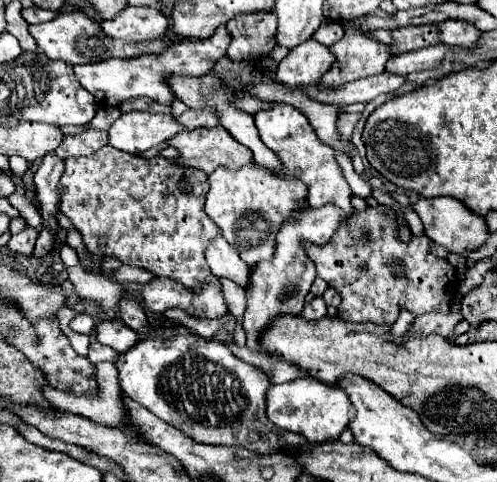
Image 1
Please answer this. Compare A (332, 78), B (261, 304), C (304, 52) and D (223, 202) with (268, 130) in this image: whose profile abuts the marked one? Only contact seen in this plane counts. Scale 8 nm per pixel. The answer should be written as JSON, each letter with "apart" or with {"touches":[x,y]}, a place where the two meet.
{"A":"apart","B":{"touches":[331,204]},"C":"apart","D":{"touches":[299,178]}}

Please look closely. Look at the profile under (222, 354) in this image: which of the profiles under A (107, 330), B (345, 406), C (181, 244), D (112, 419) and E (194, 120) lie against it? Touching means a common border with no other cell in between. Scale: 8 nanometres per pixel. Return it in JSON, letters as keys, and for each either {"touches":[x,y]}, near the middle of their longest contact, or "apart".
{"A":{"touches":[131,347]},"B":{"touches":[275,424]},"C":"apart","D":{"touches":[119,379]},"E":"apart"}

